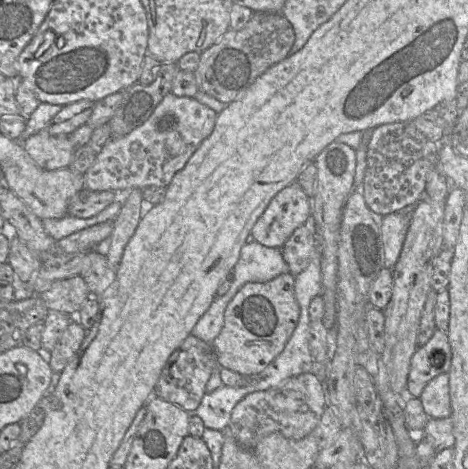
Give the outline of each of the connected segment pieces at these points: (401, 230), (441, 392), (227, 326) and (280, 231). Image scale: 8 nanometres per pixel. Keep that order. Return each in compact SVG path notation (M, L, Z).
M394 212L381 218L385 264L388 268L392 269L400 256L409 223L410 217L401 212Z
M442 373L433 378L419 396L429 418L452 417L449 376Z
M290 272L266 282L246 283L227 305L223 328L213 341L218 365L243 377L261 373L282 353L299 318L295 276Z
M294 181L270 201L251 230L260 244L281 249L292 233L311 220L311 200Z

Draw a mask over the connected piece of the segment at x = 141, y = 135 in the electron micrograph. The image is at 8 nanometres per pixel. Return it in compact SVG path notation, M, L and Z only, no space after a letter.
M168 93L157 105L152 115L129 134L113 138L101 147L97 159L84 173L85 189L90 191L112 191L124 194L131 188L167 187L174 175L180 171L200 144L212 133L217 113L192 97Z

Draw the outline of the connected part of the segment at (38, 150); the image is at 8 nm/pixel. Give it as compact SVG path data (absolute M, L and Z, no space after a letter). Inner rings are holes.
M45 130L29 136L22 143L36 164L52 171L69 168L76 150L68 136L51 135Z

